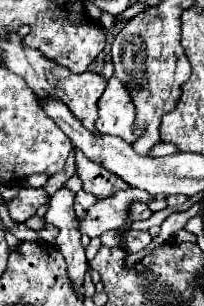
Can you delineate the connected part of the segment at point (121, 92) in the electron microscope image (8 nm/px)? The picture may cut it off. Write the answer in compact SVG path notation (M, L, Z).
M112 76L106 84L106 90L98 102L98 108L100 108L100 118L96 120L96 128L98 132L102 134L112 134L112 136L120 136L122 140L126 140L128 144L134 144L140 136L142 136L142 128L140 132L134 132L134 126L136 126L136 108L132 104L132 98L130 98L130 92L128 88L116 78Z

